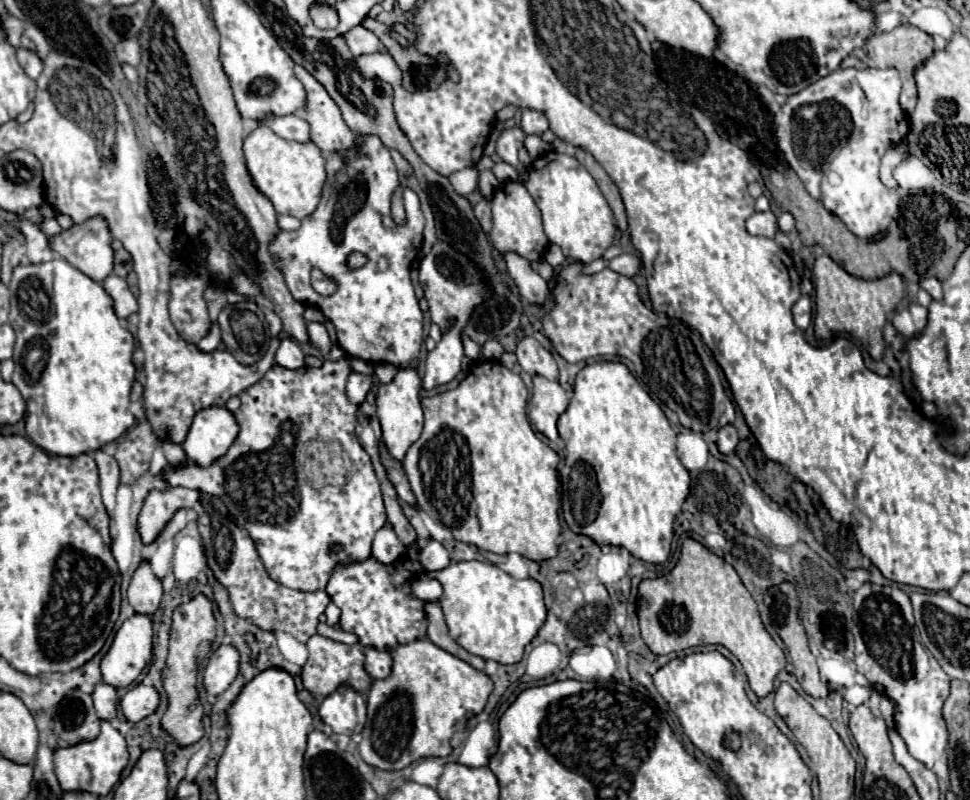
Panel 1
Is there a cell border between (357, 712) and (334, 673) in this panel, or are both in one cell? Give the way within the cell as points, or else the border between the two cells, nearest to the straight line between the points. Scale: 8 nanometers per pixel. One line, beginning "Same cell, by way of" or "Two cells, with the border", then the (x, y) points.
Two cells, with the border (320, 701), (329, 696), (340, 685), (351, 686), (357, 692), (366, 694)

